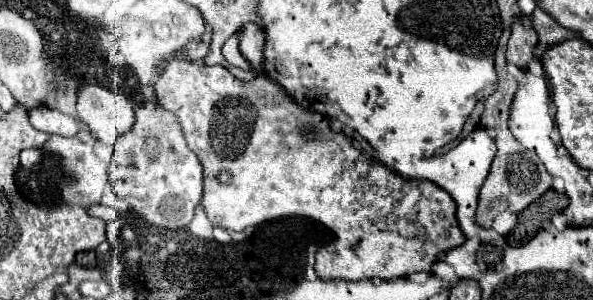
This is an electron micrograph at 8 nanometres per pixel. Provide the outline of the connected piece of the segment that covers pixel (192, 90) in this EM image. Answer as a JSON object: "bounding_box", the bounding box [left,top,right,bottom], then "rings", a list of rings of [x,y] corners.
{"bounding_box":[156,59,464,281],"rings":[[[203,59],[172,61],[156,83],[156,99],[164,109],[178,115],[188,147],[204,167],[202,207],[208,219],[226,231],[244,231],[280,217],[296,221],[310,219],[316,227],[328,227],[334,239],[316,251],[314,269],[320,279],[362,281],[368,279],[368,269],[370,279],[374,275],[380,279],[398,279],[402,275],[430,271],[430,265],[440,257],[438,253],[446,253],[464,243],[464,235],[454,217],[454,199],[446,191],[430,181],[406,179],[366,157],[352,145],[352,137],[332,131],[326,115],[306,111],[294,103],[284,87],[266,79],[264,73],[242,83],[222,65],[208,67]]]}

